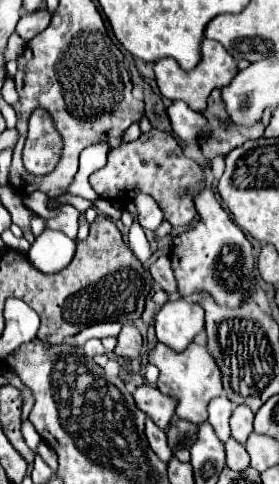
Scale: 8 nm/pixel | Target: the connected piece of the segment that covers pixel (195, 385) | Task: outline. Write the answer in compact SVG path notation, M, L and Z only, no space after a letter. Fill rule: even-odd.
M158 342L154 346L154 350L150 352L148 360L150 360L150 364L154 364L160 370L158 388L164 394L174 396L178 400L176 416L184 418L188 422L194 422L194 424L204 422L208 418L208 412L206 412L208 402L222 394L222 376L216 366L216 360L212 358L212 354L208 354L208 348L192 342L186 350L174 352L168 346L164 346L162 342Z

